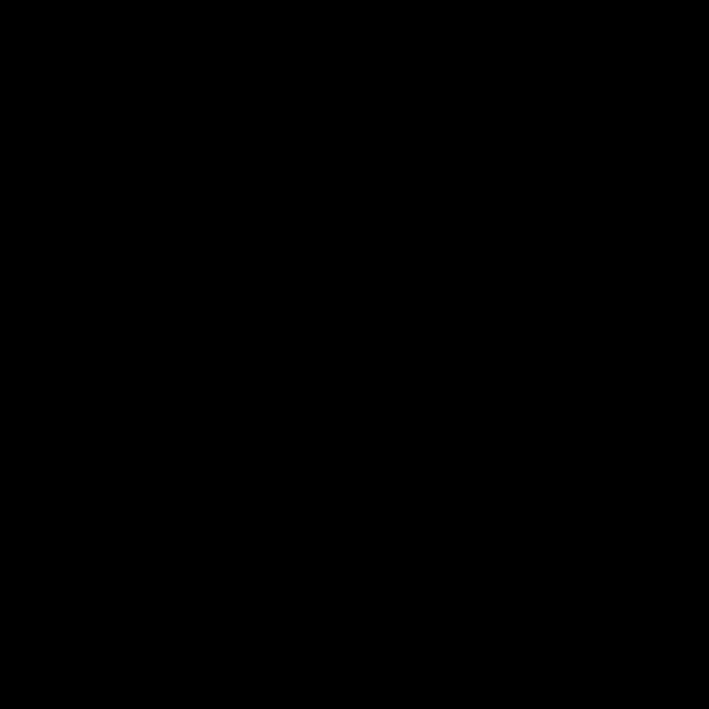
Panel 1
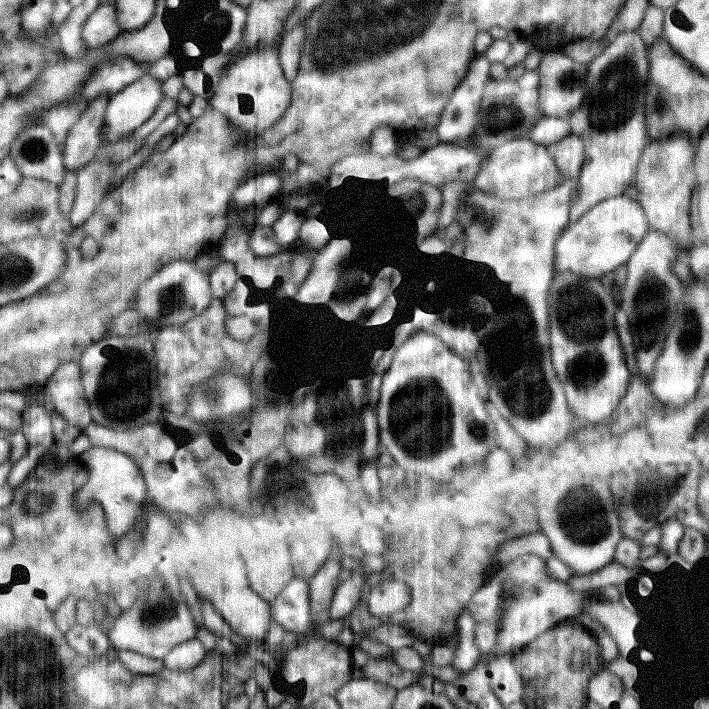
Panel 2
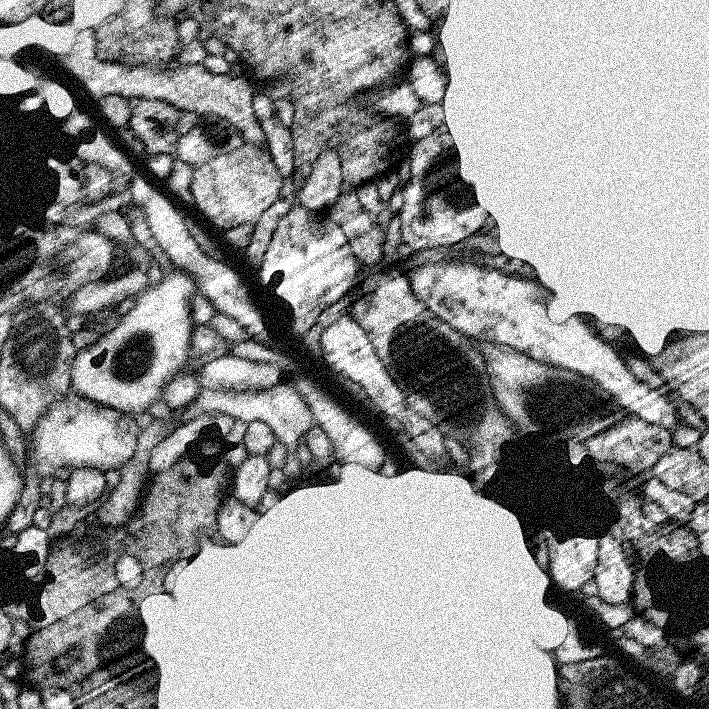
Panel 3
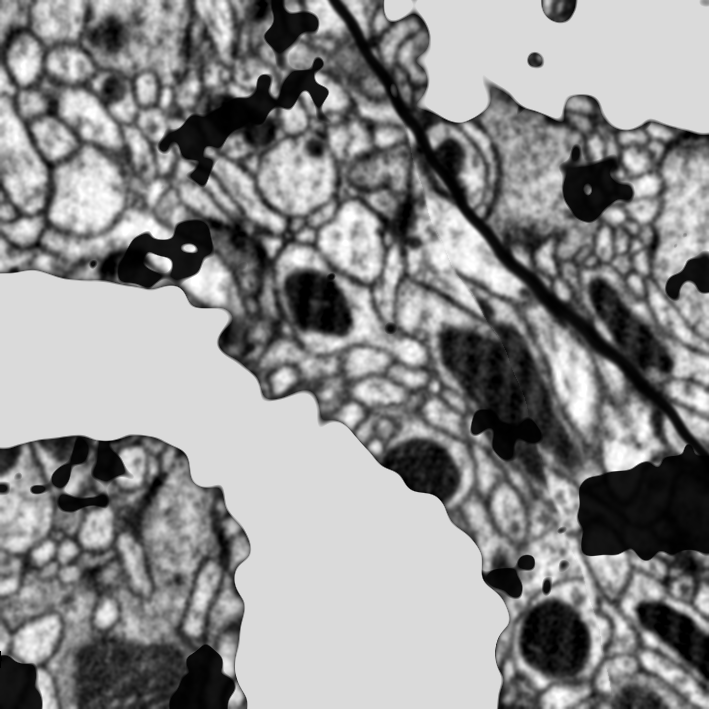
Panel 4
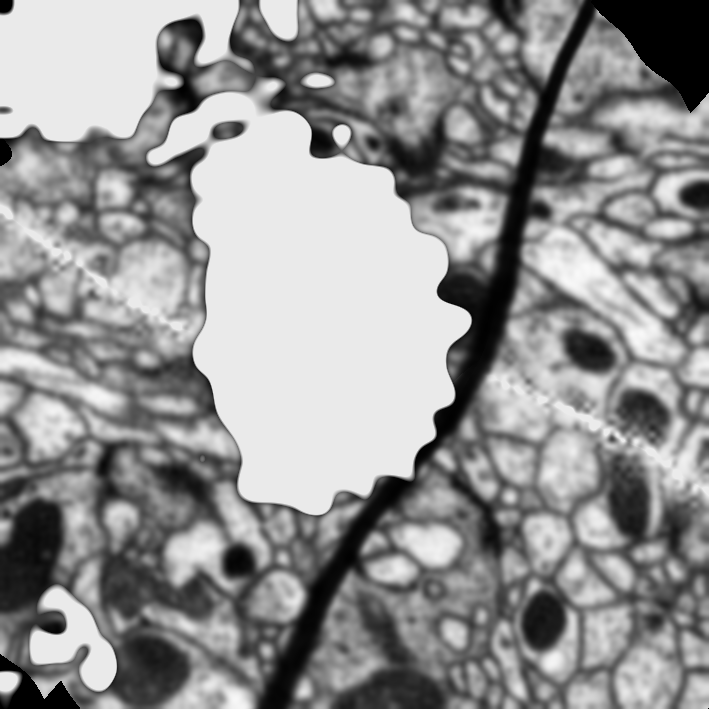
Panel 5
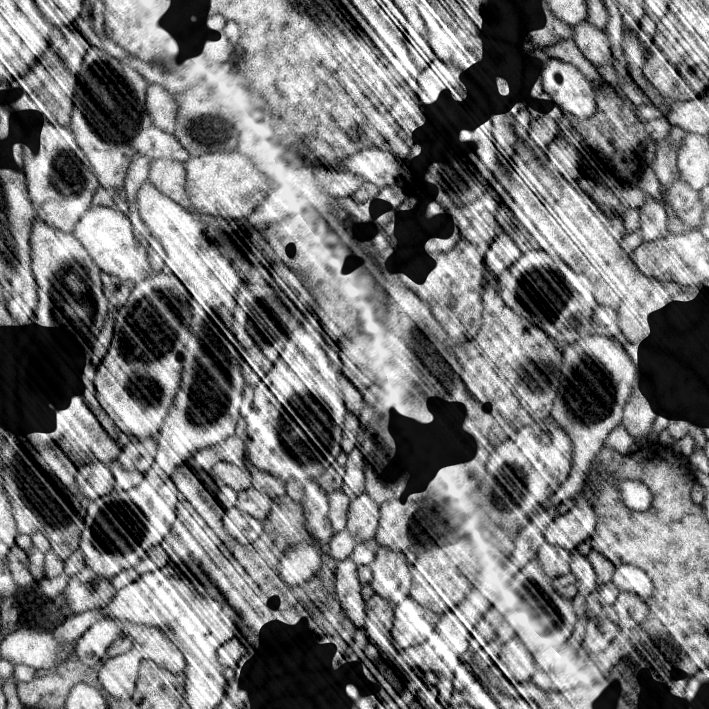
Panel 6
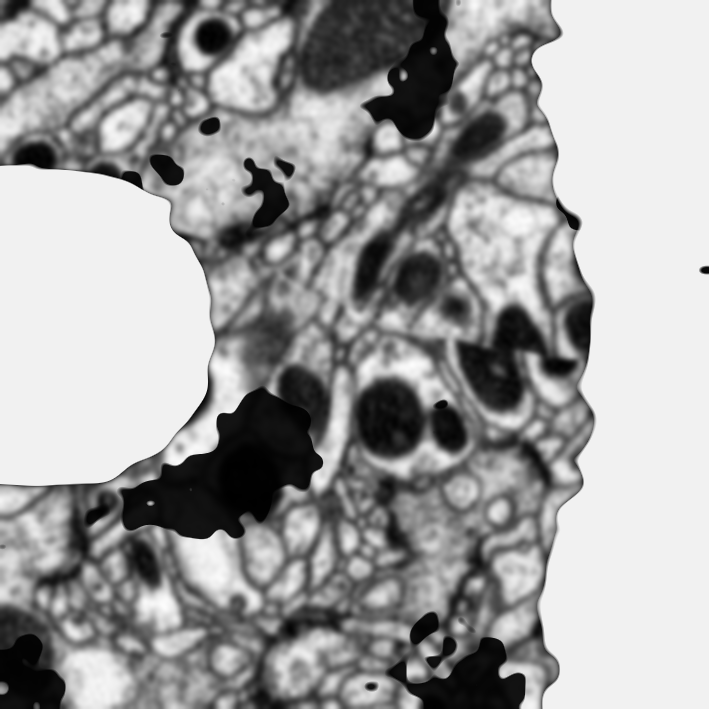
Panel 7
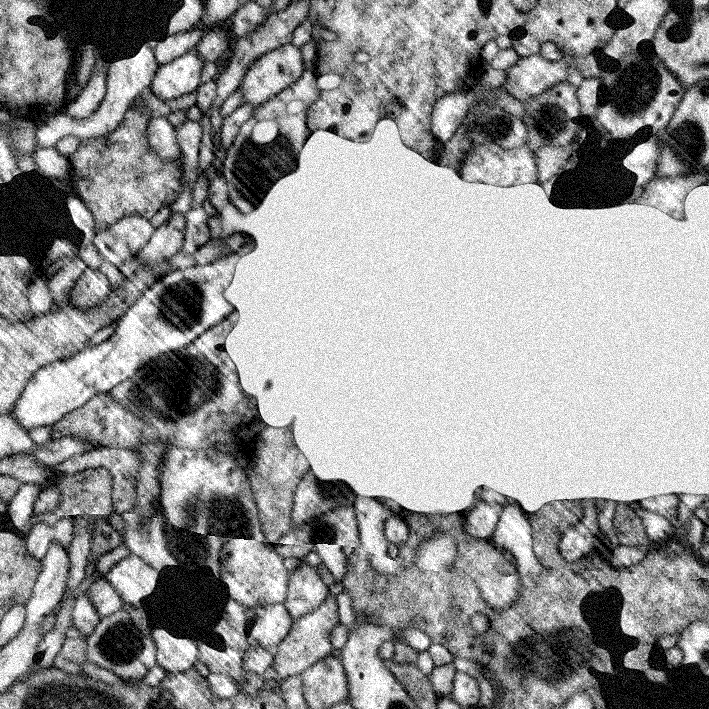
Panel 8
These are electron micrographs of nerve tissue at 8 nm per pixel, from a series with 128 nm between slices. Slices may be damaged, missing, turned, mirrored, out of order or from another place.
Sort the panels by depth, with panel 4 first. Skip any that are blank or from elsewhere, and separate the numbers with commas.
4, 5, 3, 8, 6, 2, 7

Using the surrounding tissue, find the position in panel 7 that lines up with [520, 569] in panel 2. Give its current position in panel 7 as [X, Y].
[514, 562]

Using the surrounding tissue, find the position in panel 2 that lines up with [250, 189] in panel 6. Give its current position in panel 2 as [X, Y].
[479, 177]

